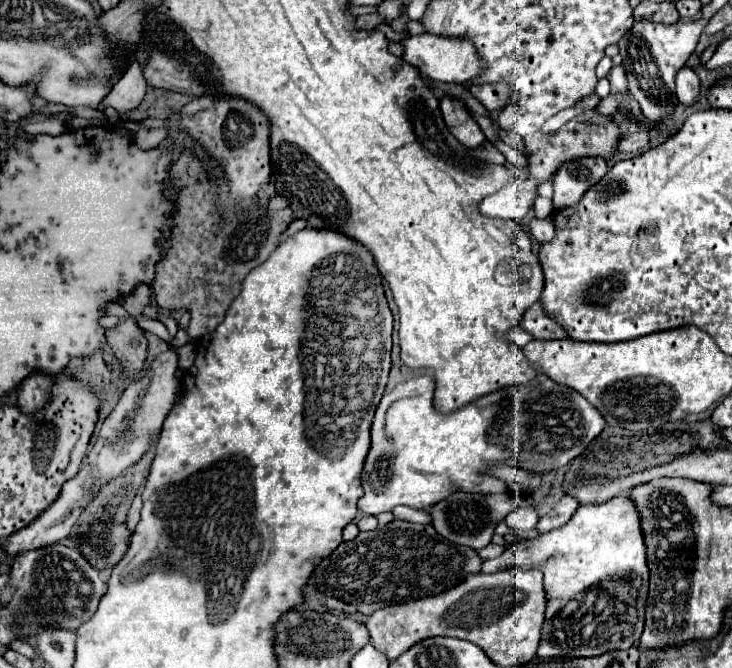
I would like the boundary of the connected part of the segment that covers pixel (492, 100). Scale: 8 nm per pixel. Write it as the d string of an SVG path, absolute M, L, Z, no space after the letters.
M481 84L477 88L469 88L469 92L485 106L487 112L501 110L501 104L505 104L505 84L497 84L497 88L493 88L493 84Z

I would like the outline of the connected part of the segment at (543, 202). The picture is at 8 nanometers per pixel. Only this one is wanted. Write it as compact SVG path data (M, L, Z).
M539 196L539 198L535 200L535 208L533 208L533 210L535 210L535 216L537 216L537 218L547 218L547 216L553 212L553 202L551 202L549 198L541 198L541 196Z

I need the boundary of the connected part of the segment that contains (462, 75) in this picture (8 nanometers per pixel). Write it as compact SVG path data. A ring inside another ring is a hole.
M405 34L405 38L399 44L403 46L403 62L415 66L425 78L465 84L465 80L469 80L469 76L477 72L477 56L473 56L473 46L469 44L469 40L445 40L441 36Z

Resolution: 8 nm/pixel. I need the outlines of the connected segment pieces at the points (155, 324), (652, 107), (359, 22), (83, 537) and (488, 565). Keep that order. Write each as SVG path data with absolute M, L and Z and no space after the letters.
M142 315L137 321L137 325L142 330L154 333L166 342L170 342L172 340L166 326L158 320L148 319Z
M707 20L677 22L673 26L655 22L635 22L631 32L619 40L619 54L623 58L623 68L627 74L629 94L639 102L647 122L663 124L673 116L679 100L675 96L675 74L685 66L689 56L695 52L701 32Z
M365 14L365 16L357 16L355 18L355 28L361 28L361 30L373 30L377 28L377 24L381 24L383 18L379 18L377 14Z
M107 518L107 520L95 520L95 522L91 522L87 526L87 532L85 534L79 534L77 536L77 550L79 550L79 554L85 560L89 560L89 564L93 568L97 568L97 570L111 570L127 554L129 538L131 538L131 532L129 532L129 528L127 528L125 522L117 524L111 518Z
M507 548L501 556L497 556L497 558L493 558L493 560L485 560L483 566L481 566L481 572L485 572L485 574L495 574L495 572L501 572L501 570L511 568L511 566L515 566L515 552L513 552L511 558L509 558L509 548Z

